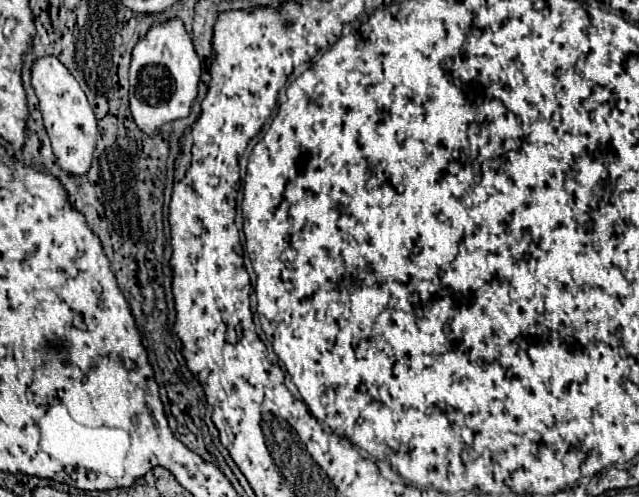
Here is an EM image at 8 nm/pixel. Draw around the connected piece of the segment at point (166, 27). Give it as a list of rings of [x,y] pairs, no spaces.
[[[181,20],[153,26],[145,40],[133,48],[129,68],[129,104],[135,124],[147,136],[157,136],[165,124],[187,118],[197,98],[201,62]]]

